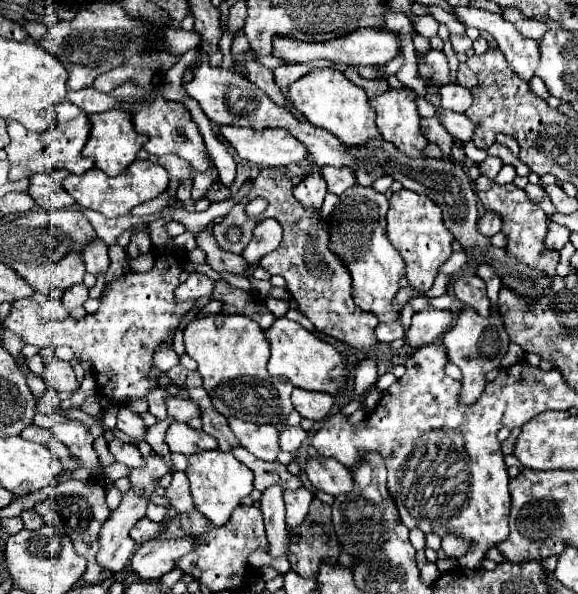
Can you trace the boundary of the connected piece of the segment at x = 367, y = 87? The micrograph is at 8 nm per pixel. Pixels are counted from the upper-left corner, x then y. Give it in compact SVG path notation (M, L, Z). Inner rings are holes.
M346 70L346 76L348 76L348 80L350 80L350 82L354 82L356 86L364 88L364 92L368 94L368 98L380 96L380 94L384 94L384 92L388 90L388 84L386 84L386 80L384 80L384 78L364 80L364 78L360 78L360 76L358 76L358 72L356 72L356 70Z

